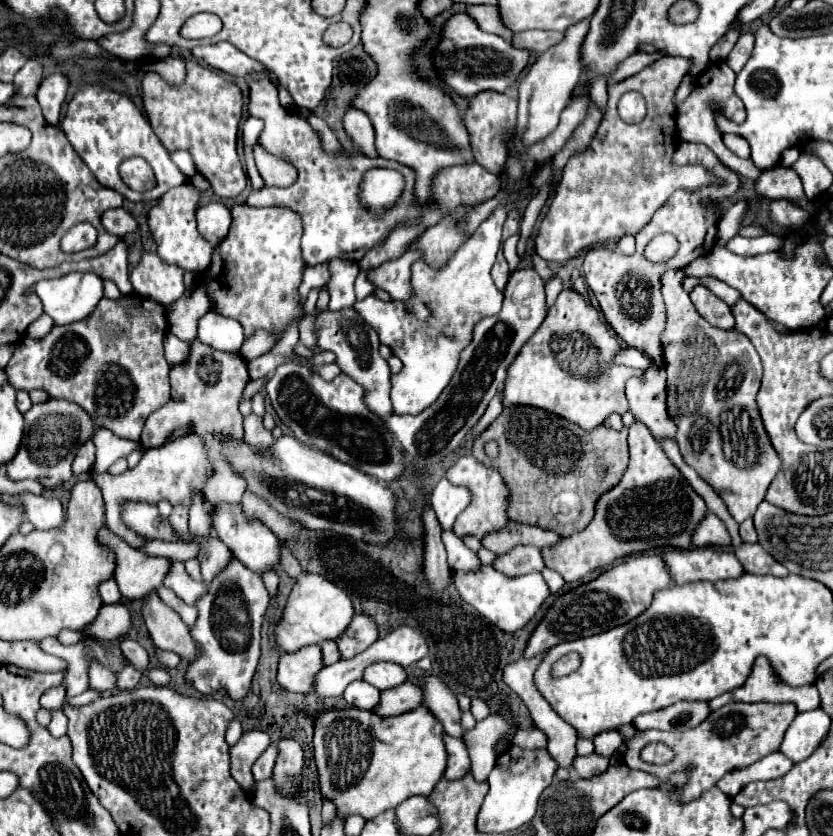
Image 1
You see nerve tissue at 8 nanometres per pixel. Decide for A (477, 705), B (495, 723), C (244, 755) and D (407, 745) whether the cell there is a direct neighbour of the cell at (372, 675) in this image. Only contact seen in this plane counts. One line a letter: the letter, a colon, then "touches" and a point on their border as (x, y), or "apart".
A: apart
B: apart
C: apart
D: apart

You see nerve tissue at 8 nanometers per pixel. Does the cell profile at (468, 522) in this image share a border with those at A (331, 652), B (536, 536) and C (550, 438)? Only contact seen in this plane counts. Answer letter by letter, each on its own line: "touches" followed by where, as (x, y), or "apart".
A: apart
B: touches (496, 530)
C: touches (497, 472)

